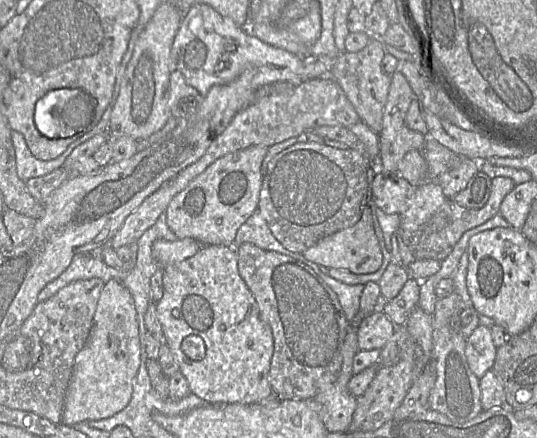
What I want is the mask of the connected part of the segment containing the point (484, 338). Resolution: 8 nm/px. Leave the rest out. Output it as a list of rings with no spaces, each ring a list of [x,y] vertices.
[[[478,326],[467,339],[465,355],[471,371],[481,378],[493,368],[498,348],[494,345],[492,331]]]

